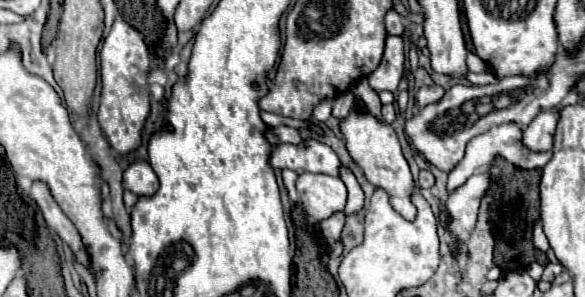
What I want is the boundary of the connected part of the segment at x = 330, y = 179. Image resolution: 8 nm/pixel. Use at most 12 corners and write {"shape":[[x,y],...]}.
{"shape":[[300,172],[296,190],[316,222],[346,206],[338,176]]}

